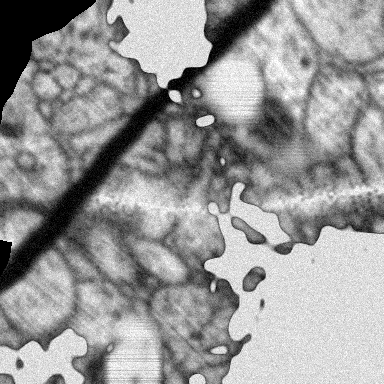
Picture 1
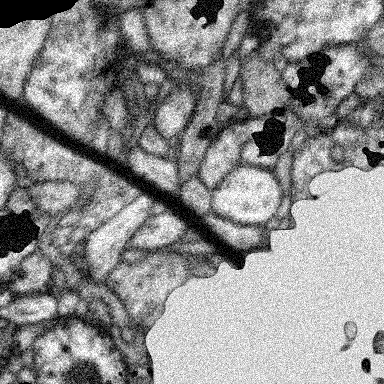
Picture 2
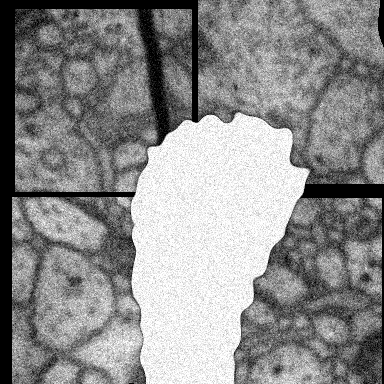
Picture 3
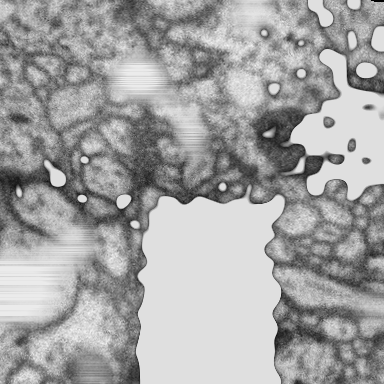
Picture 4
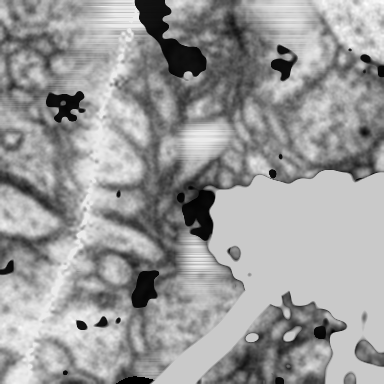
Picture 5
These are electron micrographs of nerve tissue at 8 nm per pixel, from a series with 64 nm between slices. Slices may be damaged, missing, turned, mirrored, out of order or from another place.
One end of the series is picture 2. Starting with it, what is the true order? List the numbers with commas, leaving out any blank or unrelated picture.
2, 5, 3, 1, 4

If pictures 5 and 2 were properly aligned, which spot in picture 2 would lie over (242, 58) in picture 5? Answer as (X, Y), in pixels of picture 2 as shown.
(124, 99)

